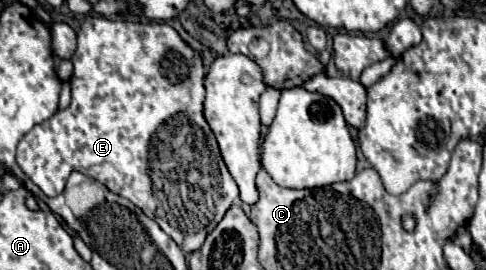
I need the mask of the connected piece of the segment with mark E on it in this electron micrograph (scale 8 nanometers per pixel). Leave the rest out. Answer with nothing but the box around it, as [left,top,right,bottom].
[17,17,239,253]

